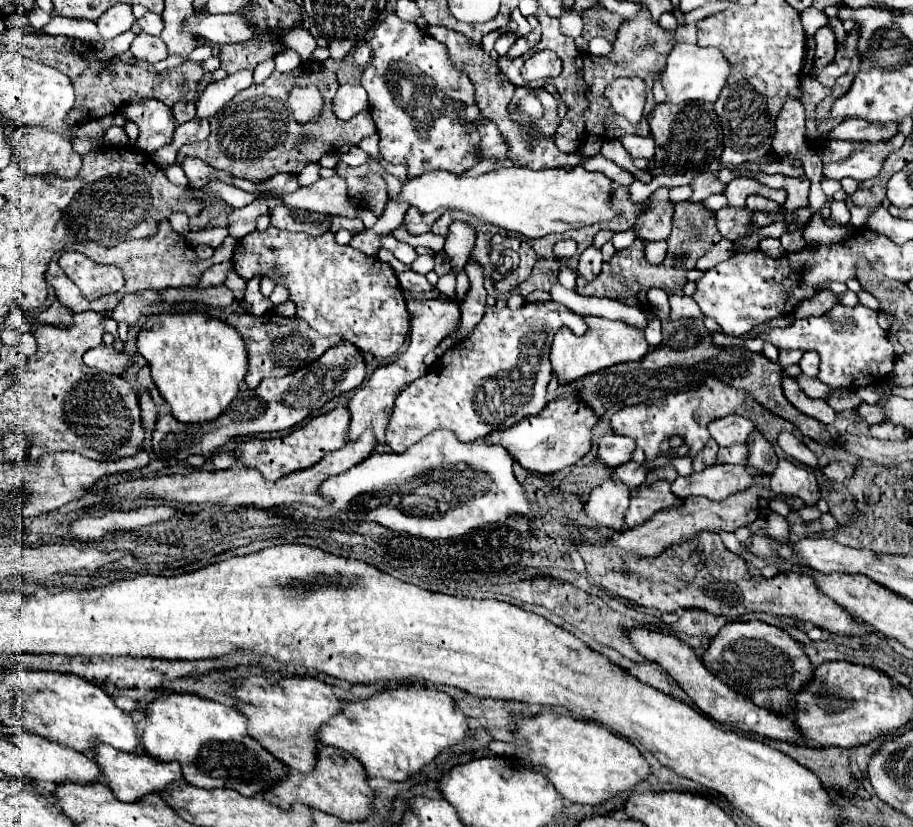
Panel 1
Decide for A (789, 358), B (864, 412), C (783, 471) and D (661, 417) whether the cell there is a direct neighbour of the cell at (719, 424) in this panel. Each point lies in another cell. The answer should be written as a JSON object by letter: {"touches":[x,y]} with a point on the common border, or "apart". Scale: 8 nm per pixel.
{"A":"apart","B":"apart","C":"apart","D":{"touches":[717,418]}}

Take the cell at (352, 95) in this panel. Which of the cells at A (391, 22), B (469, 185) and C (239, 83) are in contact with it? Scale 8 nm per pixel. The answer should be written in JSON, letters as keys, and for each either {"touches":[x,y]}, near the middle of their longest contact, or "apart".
{"A":{"touches":[367,95]},"B":"apart","C":"apart"}

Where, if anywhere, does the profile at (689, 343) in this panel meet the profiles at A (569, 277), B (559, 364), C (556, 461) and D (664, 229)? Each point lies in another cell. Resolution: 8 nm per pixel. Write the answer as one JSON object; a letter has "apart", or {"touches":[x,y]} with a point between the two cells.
{"A":"apart","B":{"touches":[606,368]},"C":{"touches":[584,401]},"D":"apart"}

